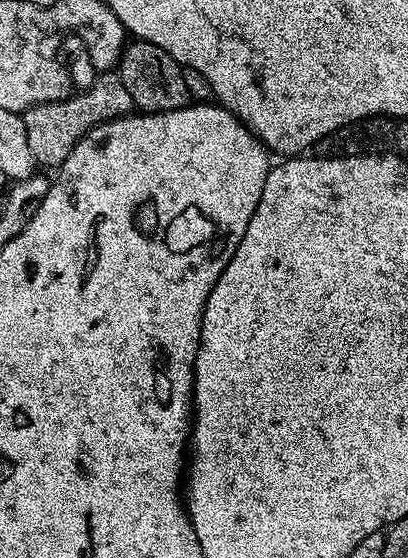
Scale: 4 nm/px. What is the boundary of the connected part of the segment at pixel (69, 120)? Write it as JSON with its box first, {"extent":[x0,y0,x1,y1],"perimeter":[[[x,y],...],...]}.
{"extent":[22,74,134,170],"perimeter":[[[102,74],[87,92],[71,94],[67,100],[57,100],[51,104],[37,104],[26,109],[22,121],[28,134],[28,150],[32,150],[35,165],[47,164],[51,170],[57,169],[72,154],[76,142],[85,132],[97,124],[106,124],[117,116],[131,115],[134,103],[132,94],[124,86],[117,74]]]}

